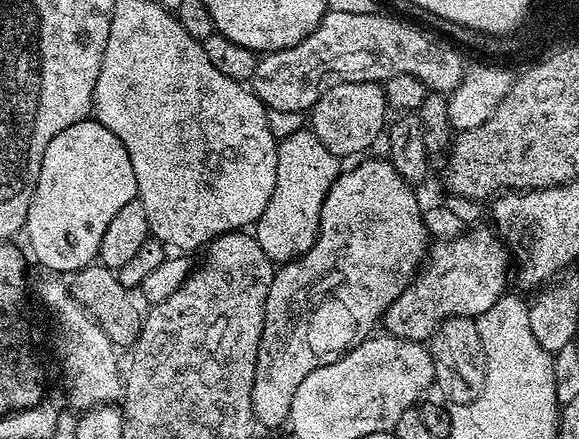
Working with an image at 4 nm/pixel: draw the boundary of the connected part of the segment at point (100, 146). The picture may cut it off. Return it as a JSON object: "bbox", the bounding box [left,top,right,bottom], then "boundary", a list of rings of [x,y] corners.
{"bbox":[23,118,137,274],"boundary":[[[92,118],[88,120],[80,120],[75,122],[75,126],[67,126],[67,130],[63,130],[59,134],[55,134],[55,138],[51,138],[51,142],[47,142],[47,150],[43,150],[43,162],[41,163],[41,169],[39,170],[39,178],[37,179],[37,189],[35,194],[31,198],[31,206],[27,210],[27,218],[25,219],[25,227],[23,229],[24,235],[29,235],[29,248],[28,251],[31,253],[33,251],[33,256],[42,264],[45,268],[50,268],[50,273],[53,274],[63,274],[61,272],[66,272],[66,274],[72,274],[77,272],[81,268],[86,268],[88,264],[94,263],[97,260],[97,251],[99,250],[99,242],[103,242],[103,234],[107,230],[107,225],[111,222],[111,218],[115,218],[115,214],[119,214],[119,210],[123,210],[123,206],[127,206],[127,202],[137,199],[137,183],[135,182],[135,170],[131,170],[131,158],[127,158],[127,150],[123,150],[123,142],[119,142],[119,138],[115,138],[115,134],[111,134],[111,130],[107,130],[107,126],[103,126],[98,120]]]}

